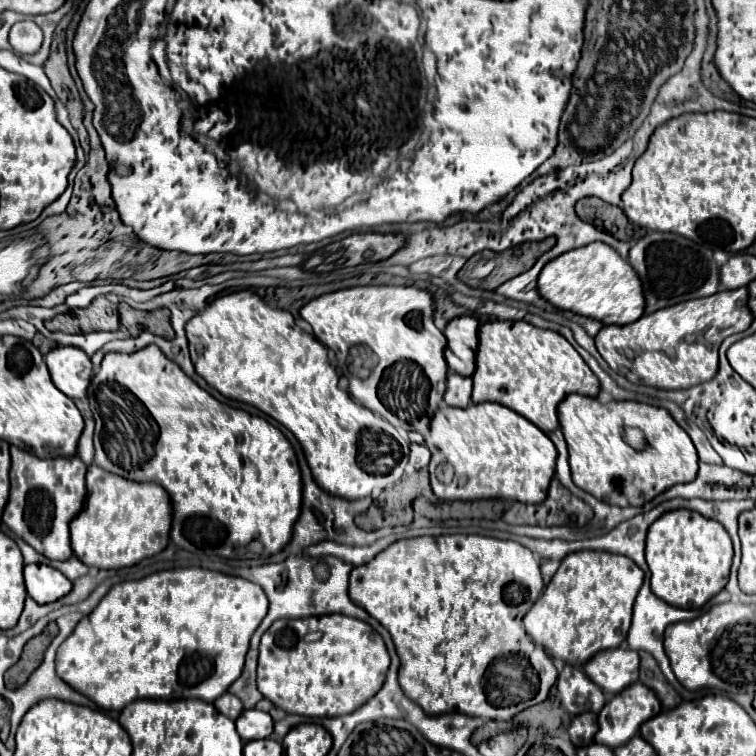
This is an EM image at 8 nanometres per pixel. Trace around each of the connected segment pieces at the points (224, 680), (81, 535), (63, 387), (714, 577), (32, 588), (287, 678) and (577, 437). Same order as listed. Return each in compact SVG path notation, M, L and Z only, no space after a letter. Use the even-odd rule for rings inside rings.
M200 567L168 569L138 581L114 585L98 607L82 617L74 633L60 645L56 671L72 689L104 709L124 709L136 699L202 699L212 703L240 677L248 643L268 611L264 591L242 579Z
M92 463L86 473L86 489L88 489L88 499L84 503L84 509L70 523L72 549L74 549L74 555L82 559L82 563L98 569L122 569L122 567L132 567L142 559L148 559L160 553L162 549L166 549L166 545L170 543L172 501L170 501L170 495L160 485L126 481Z
M56 347L46 355L46 363L48 363L54 385L64 395L68 395L70 399L86 399L88 385L90 385L94 373L92 373L92 361L82 349L78 349L78 347Z
M688 509L664 513L648 529L646 563L652 573L652 593L682 609L700 609L728 583L732 565L732 541L726 529L714 519Z
M26 565L24 567L26 591L36 603L52 603L72 591L72 583L50 565Z
M340 613L306 617L306 619L278 619L262 635L258 655L258 691L286 713L304 717L338 717L356 711L366 699L378 693L386 679L390 657L384 639L368 623Z
M574 393L558 405L558 419L568 443L574 483L600 501L618 507L640 507L666 489L696 479L696 447L688 433L672 419L666 409L636 401L600 403L594 397ZM626 427L640 429L648 445L644 449L630 447L622 437Z

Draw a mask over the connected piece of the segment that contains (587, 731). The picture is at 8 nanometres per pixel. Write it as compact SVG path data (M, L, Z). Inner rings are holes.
M580 713L572 719L570 727L568 727L568 735L570 735L570 741L576 745L576 747L584 747L584 745L590 745L594 741L594 735L598 731L598 721L596 721L596 715L594 713Z

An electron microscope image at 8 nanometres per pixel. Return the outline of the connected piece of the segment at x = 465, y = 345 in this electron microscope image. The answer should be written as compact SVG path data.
M456 317L448 323L444 335L448 339L446 361L450 369L460 375L472 375L476 369L476 349L478 349L478 325L476 317Z

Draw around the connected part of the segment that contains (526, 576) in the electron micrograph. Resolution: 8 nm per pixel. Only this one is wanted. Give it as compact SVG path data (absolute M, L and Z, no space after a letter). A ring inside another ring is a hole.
M482 535L402 539L378 553L372 561L354 567L350 573L350 599L364 607L392 635L400 657L398 681L410 701L420 705L428 715L458 711L470 717L504 721L542 703L558 677L552 659L528 637L522 625L522 617L540 597L542 587L540 567L530 549L514 541ZM506 655L522 655L522 659L530 663L530 671L538 675L538 695L534 695L530 703L518 703L518 707L490 707L490 703L486 703L486 693L482 691L482 675L494 659L506 659Z

